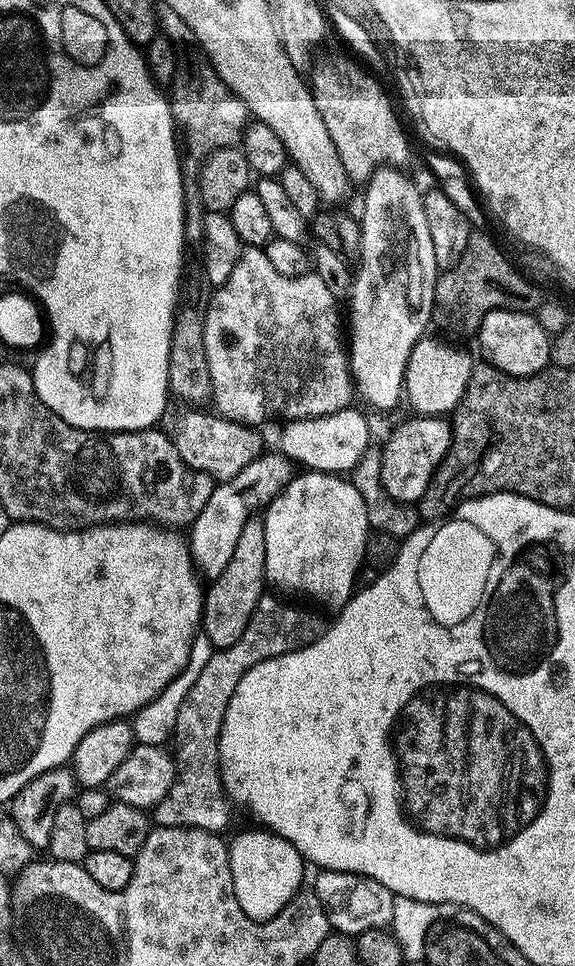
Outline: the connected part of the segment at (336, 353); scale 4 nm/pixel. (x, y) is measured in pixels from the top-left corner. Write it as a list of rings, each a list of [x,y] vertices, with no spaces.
[[[245,247],[238,258],[238,266],[234,266],[226,282],[222,282],[213,291],[212,298],[208,302],[208,308],[204,311],[204,349],[206,361],[209,363],[211,395],[210,403],[217,413],[239,424],[249,426],[261,426],[267,420],[280,419],[280,422],[290,420],[305,420],[311,416],[325,416],[334,414],[338,410],[349,407],[353,403],[352,390],[354,391],[354,379],[350,363],[350,348],[346,343],[346,332],[340,329],[340,308],[334,295],[330,294],[329,287],[322,282],[322,278],[315,274],[299,276],[298,278],[286,278],[286,274],[278,274],[270,258],[266,258],[263,248]]]

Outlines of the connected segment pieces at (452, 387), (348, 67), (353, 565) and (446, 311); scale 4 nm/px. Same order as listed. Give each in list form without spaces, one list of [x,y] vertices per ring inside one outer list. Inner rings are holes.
[[[430,337],[421,338],[411,351],[404,392],[417,413],[442,416],[455,411],[462,394],[465,393],[475,361],[468,353]]]
[[[334,57],[332,64],[313,74],[312,80],[310,76],[310,87],[314,106],[318,106],[318,114],[322,114],[322,122],[326,122],[330,138],[334,138],[334,150],[342,158],[342,166],[346,166],[349,181],[364,182],[381,166],[403,165],[408,156],[408,140],[383,86],[367,72],[367,67],[359,68],[360,64],[352,60]]]
[[[304,470],[301,473],[301,476],[300,473],[293,475],[291,482],[285,486],[284,491],[279,492],[262,512],[264,529],[266,530],[266,581],[271,587],[273,584],[274,587],[281,588],[284,592],[297,592],[300,596],[309,596],[314,603],[321,604],[322,607],[329,608],[332,614],[336,614],[346,606],[346,602],[350,602],[352,593],[357,591],[356,575],[360,572],[360,566],[362,567],[365,563],[364,551],[370,533],[368,519],[366,518],[366,502],[362,502],[362,494],[358,494],[358,490],[354,490],[351,479],[345,478],[343,475],[311,470]]]
[[[475,236],[472,243],[466,246],[462,258],[452,268],[443,269],[436,278],[436,293],[434,294],[434,306],[432,315],[435,327],[445,328],[456,336],[468,336],[479,333],[482,318],[494,310],[514,310],[515,312],[535,313],[542,303],[541,289],[535,283],[528,284],[529,277],[525,273],[516,275],[512,268],[504,263],[496,248],[489,244],[489,239],[483,236]]]

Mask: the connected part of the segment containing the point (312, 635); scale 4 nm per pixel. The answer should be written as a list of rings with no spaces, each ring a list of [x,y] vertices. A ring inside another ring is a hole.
[[[265,594],[261,596],[246,630],[242,630],[242,638],[238,638],[234,646],[213,651],[198,682],[190,686],[190,694],[186,694],[182,710],[178,710],[176,731],[179,733],[180,749],[174,752],[176,777],[162,802],[155,806],[154,820],[159,827],[201,828],[207,832],[223,833],[228,824],[230,801],[224,794],[224,783],[220,781],[220,731],[234,686],[242,682],[242,674],[246,674],[250,666],[310,646],[322,638],[325,627],[325,621],[318,617]]]

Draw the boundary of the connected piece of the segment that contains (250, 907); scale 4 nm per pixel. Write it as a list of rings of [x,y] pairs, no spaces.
[[[267,830],[240,832],[228,844],[230,878],[238,906],[251,920],[269,920],[301,891],[306,861],[293,844]]]

